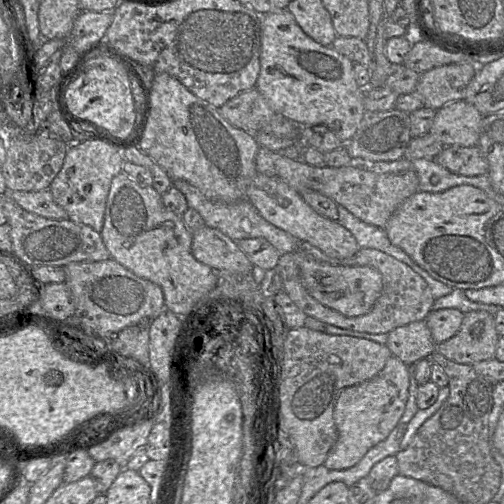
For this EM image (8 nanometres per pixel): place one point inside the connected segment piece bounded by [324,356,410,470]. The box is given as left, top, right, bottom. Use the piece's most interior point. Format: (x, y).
(364, 414)

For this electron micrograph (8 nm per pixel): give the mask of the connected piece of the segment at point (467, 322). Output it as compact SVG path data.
M469 311L458 332L437 344L436 352L459 364L473 365L495 358L500 336L495 329L494 316L486 311Z

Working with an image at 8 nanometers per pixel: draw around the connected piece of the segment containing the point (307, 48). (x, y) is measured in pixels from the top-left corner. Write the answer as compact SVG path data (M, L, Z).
M287 10L262 16L257 89L275 114L298 126L323 126L343 143L356 133L365 114L364 89L355 80L353 62L307 36Z

